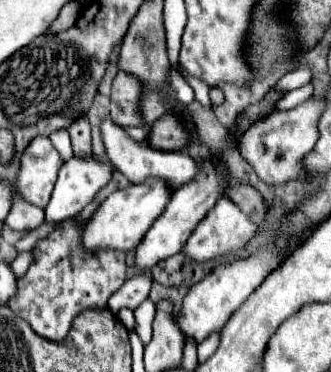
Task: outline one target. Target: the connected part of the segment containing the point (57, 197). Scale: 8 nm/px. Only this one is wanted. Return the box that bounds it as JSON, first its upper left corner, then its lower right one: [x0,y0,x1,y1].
[44,155,114,223]

